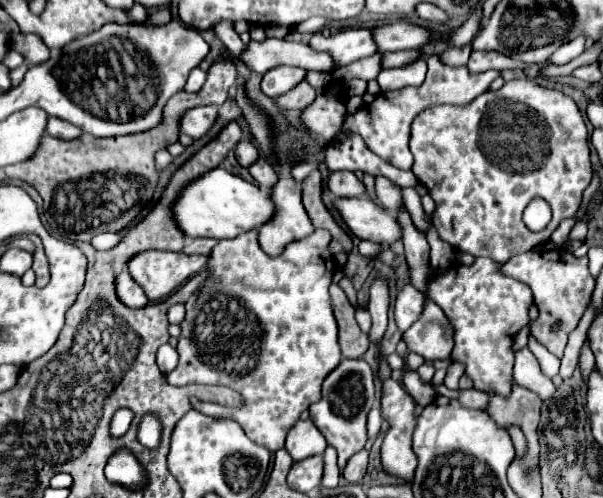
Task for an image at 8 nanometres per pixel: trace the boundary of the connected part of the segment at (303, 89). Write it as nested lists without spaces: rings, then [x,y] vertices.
[[[303,80],[303,82],[299,82],[295,88],[291,88],[291,92],[285,92],[283,96],[275,98],[275,102],[277,102],[279,108],[283,108],[283,110],[301,110],[301,108],[305,108],[307,104],[313,102],[315,94],[317,94],[315,88],[311,88],[311,86]]]

